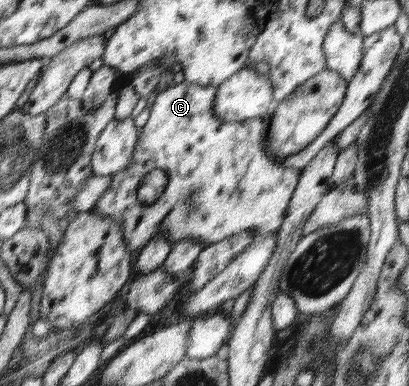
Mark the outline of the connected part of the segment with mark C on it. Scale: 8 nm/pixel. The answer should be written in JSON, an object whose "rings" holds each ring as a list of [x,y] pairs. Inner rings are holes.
{"rings":[[[186,80],[180,84],[172,83],[162,90],[156,96],[146,124],[140,129],[129,164],[110,175],[112,187],[91,207],[92,213],[124,223],[125,244],[132,253],[146,246],[152,239],[155,240],[163,231],[168,231],[178,243],[191,237],[209,246],[244,229],[270,225],[270,221],[272,233],[283,224],[301,170],[275,164],[267,156],[262,133],[264,121],[259,117],[244,122],[222,121],[214,113],[217,90],[217,86],[202,87]],[[155,169],[166,171],[168,185],[156,201],[140,203],[136,197],[140,181]]]}

